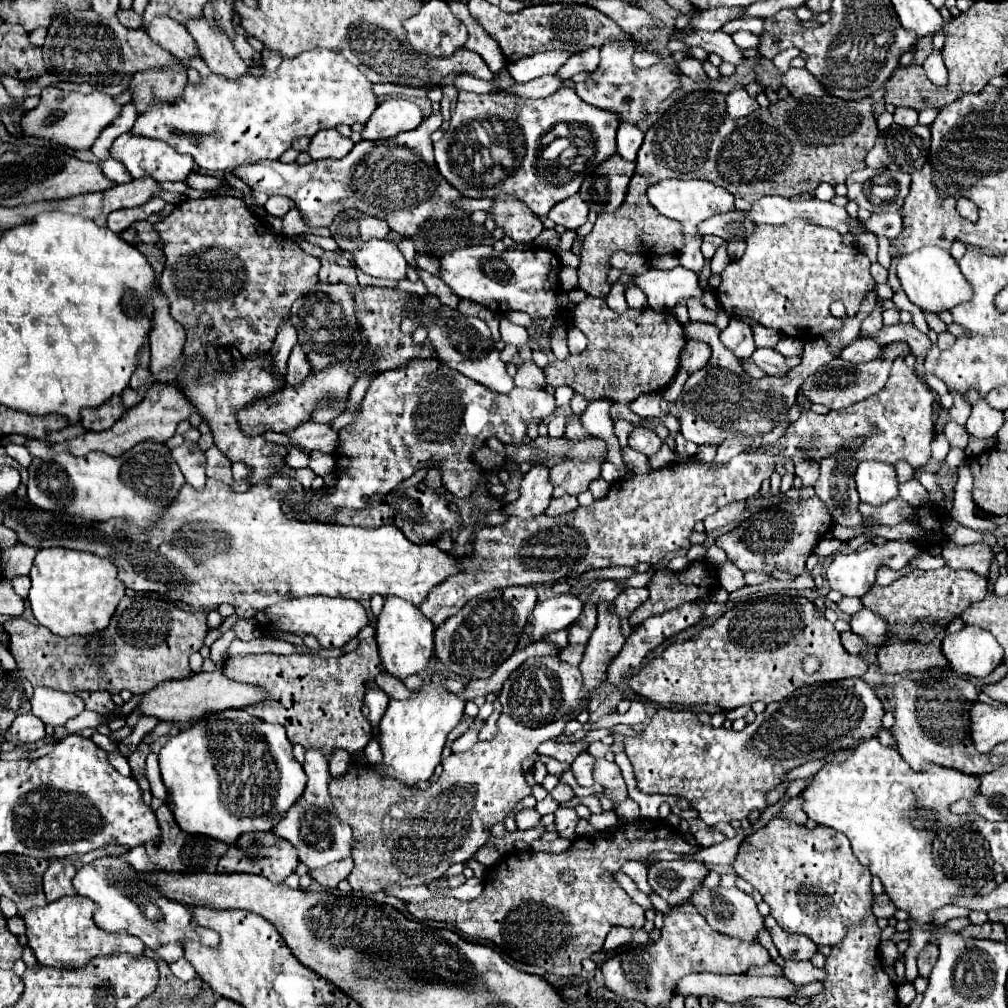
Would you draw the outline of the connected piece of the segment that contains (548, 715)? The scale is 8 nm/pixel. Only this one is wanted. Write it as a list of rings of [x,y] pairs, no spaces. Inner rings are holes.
[[[558,656],[528,658],[510,674],[498,696],[502,712],[512,716],[512,720],[528,726],[550,724],[550,720],[566,716],[572,708],[578,708],[580,704],[582,708],[586,708],[586,702],[582,702],[582,698],[584,694],[582,694],[580,670],[562,662]]]

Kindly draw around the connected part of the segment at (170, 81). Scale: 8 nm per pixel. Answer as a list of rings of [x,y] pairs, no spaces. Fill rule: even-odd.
[[[136,72],[128,84],[132,90],[132,104],[138,114],[144,114],[148,106],[156,102],[174,104],[182,98],[186,88],[186,72]],[[154,96],[154,98],[152,98]]]

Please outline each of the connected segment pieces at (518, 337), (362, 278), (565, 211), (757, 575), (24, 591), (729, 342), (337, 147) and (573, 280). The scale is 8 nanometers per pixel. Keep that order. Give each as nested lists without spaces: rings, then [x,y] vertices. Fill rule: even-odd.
[[[508,318],[500,320],[500,338],[504,344],[512,344],[516,348],[528,344],[528,332],[522,326],[512,324]]]
[[[356,268],[357,278],[360,286],[364,287],[366,285],[374,285],[379,287],[390,287],[393,288],[397,285],[397,282],[392,280],[384,280],[379,278],[374,278],[364,274],[360,269]]]
[[[576,194],[576,196],[570,196],[568,200],[556,204],[556,208],[552,208],[548,218],[554,220],[556,224],[568,228],[568,230],[576,230],[576,228],[580,228],[586,222],[588,206]]]
[[[752,571],[744,574],[746,585],[760,585],[771,579],[773,577],[770,573]]]
[[[28,576],[12,578],[12,580],[10,580],[10,584],[12,584],[12,588],[14,588],[14,592],[16,592],[18,596],[22,596],[22,598],[26,598],[26,596],[28,596],[28,588],[30,588],[30,578],[28,578]]]
[[[740,318],[730,320],[730,324],[720,332],[720,340],[738,358],[748,358],[756,350],[752,330]]]
[[[320,130],[310,138],[306,154],[312,156],[312,160],[320,158],[344,158],[352,150],[354,142],[350,138],[340,136],[336,130]]]
[[[563,267],[560,271],[560,289],[569,292],[579,287],[577,270],[569,267]]]

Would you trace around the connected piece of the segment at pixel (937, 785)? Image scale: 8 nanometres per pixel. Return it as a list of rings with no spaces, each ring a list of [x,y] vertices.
[[[878,738],[860,740],[858,744],[838,750],[824,760],[826,764],[822,770],[818,770],[812,782],[800,792],[804,798],[804,812],[816,824],[830,826],[846,834],[856,858],[868,866],[872,876],[880,878],[890,902],[896,908],[906,910],[912,920],[928,924],[938,908],[952,904],[956,896],[976,896],[986,882],[994,880],[994,860],[990,856],[988,842],[972,824],[978,814],[974,810],[960,816],[950,812],[952,802],[962,798],[968,802],[974,800],[980,788],[980,780],[976,776],[936,766],[924,772],[914,772],[894,748],[882,746]]]

